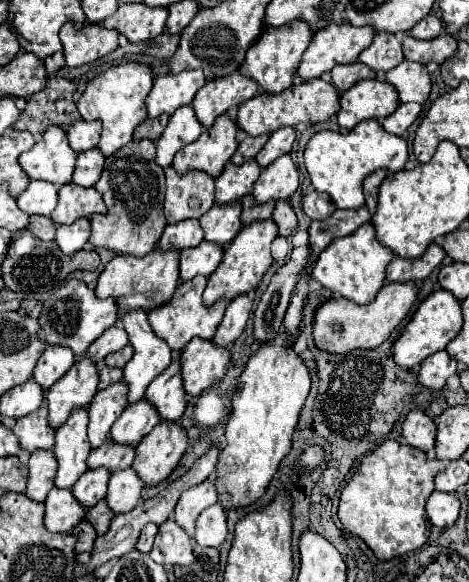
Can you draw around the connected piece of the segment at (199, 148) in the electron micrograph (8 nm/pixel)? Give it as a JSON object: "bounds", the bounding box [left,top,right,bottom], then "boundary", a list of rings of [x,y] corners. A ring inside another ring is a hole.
{"bounds":[173,116,237,178],"boundary":[[[219,116],[209,132],[203,132],[195,142],[183,146],[173,160],[173,168],[179,174],[201,170],[211,178],[217,178],[225,164],[237,150],[237,124],[227,116]]]}

